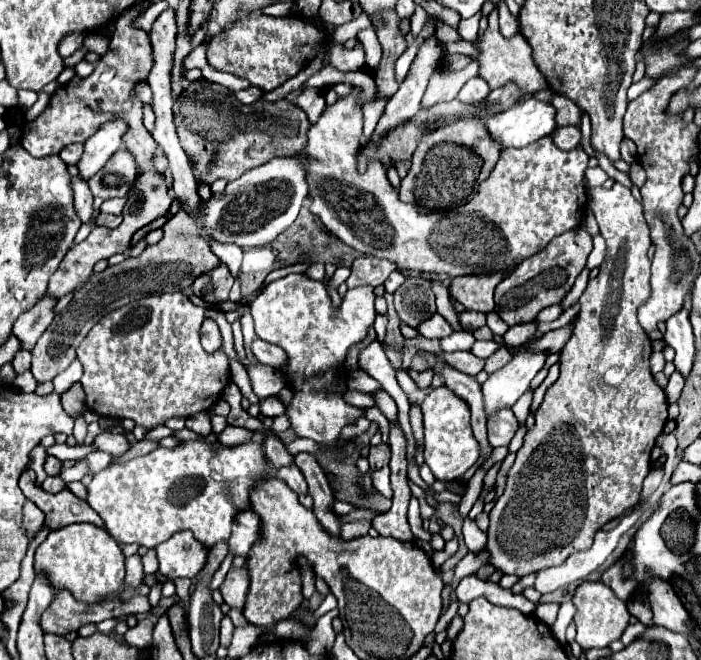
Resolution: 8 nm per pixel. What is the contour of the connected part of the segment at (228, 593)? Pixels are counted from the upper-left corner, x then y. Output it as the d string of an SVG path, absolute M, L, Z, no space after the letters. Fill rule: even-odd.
M246 567L230 569L226 575L226 581L220 587L224 601L230 607L238 607L238 609L242 609L246 605L248 589L250 589L250 575L248 575Z

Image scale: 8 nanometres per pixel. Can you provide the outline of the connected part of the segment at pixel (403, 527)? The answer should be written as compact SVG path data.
M400 421L390 423L390 481L392 481L392 507L386 513L380 513L372 519L372 527L384 535L384 537L396 537L400 541L412 541L414 535L408 525L408 501L412 497L412 491L408 487L408 475L406 475L406 437L404 429L400 427Z

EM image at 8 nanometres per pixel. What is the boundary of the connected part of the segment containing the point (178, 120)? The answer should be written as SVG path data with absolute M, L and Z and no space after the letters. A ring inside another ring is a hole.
M204 79L192 82L189 89L174 99L176 133L184 153L188 155L194 167L194 177L198 183L210 185L216 179L224 179L230 183L236 181L242 173L260 167L274 157L292 157L306 149L310 121L304 109L300 109L298 105L286 99L278 99L278 101L256 101L252 105L239 107L240 104L235 96L228 95L227 88L220 84L202 81ZM192 94L197 95L201 101ZM215 94L221 95L219 97L223 101L219 104L224 107L208 105ZM226 105L230 108L226 109Z

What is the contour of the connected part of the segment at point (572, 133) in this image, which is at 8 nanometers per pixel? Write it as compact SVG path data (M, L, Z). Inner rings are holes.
M566 125L566 127L556 127L556 129L550 133L550 137L552 137L552 141L554 141L554 145L556 145L558 149L570 151L570 149L578 147L578 143L580 143L580 129L570 127L570 125Z

